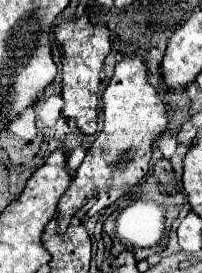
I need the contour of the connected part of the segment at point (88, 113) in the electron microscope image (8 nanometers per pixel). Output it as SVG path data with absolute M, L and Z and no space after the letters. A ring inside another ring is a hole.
M80 16L66 24L58 24L54 28L54 40L62 46L62 116L66 120L74 120L82 134L94 134L98 120L100 72L104 58L110 54L108 28L104 24L92 26L86 16Z

